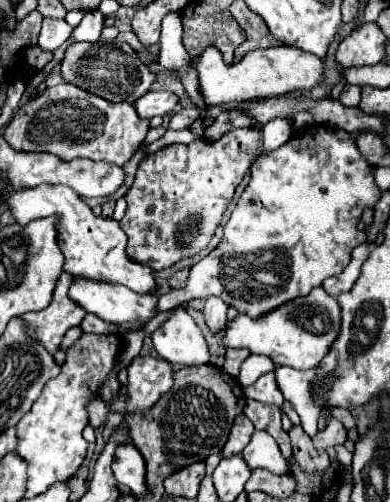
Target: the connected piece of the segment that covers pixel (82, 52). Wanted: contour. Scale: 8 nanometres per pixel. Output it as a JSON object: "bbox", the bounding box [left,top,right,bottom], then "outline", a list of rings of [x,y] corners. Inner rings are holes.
{"bbox":[62,43,154,103],"outline":[[[74,43],[66,51],[62,59],[62,77],[64,81],[82,87],[88,93],[94,93],[106,101],[128,101],[134,103],[138,97],[148,93],[150,85],[154,83],[154,73],[144,65],[138,55],[132,51],[128,43],[116,45],[116,43]]]}

